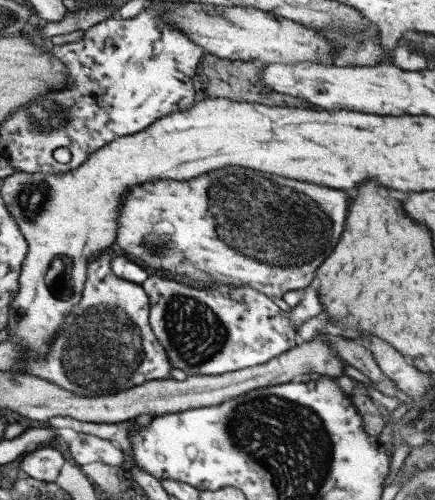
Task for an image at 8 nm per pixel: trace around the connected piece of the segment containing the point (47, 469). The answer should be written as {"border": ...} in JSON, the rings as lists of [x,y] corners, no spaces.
{"border":[[[47,445],[24,454],[20,462],[20,470],[36,480],[56,482],[62,465],[64,465],[62,453],[53,446]]]}

